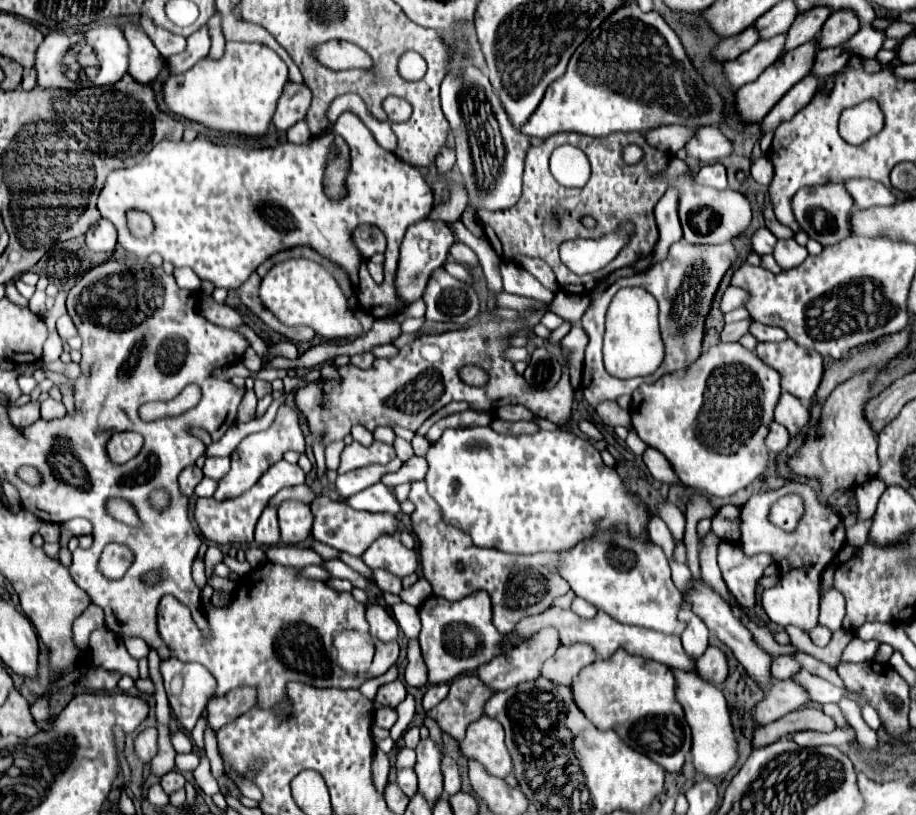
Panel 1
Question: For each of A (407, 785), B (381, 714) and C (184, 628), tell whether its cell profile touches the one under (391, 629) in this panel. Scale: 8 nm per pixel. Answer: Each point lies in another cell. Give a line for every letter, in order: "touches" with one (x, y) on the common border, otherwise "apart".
A: apart
B: apart
C: touches (386, 641)

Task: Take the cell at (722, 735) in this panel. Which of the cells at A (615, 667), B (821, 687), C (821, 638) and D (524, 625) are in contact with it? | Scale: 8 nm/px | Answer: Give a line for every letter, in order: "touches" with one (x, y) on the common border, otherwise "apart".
A: touches (682, 709)
B: apart
C: apart
D: touches (682, 669)

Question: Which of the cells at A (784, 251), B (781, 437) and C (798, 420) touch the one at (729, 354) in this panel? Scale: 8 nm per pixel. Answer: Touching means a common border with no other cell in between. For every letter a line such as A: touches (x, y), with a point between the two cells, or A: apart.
A: apart
B: touches (766, 436)
C: touches (774, 407)

